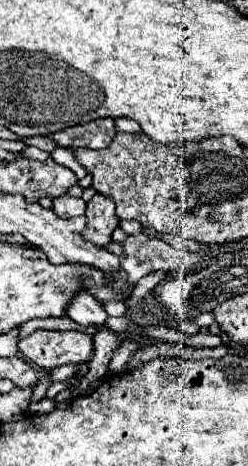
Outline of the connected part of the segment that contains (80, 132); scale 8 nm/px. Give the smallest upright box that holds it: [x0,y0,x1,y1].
[51,118,117,148]

